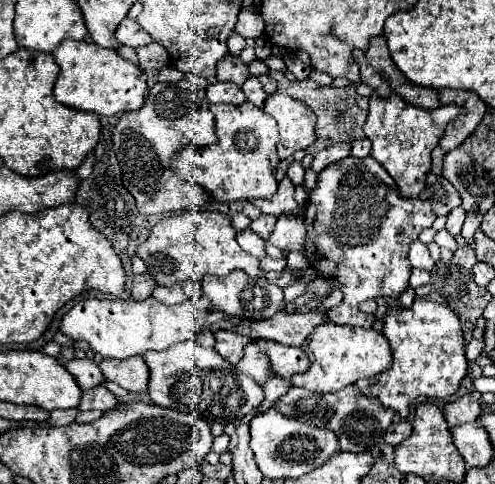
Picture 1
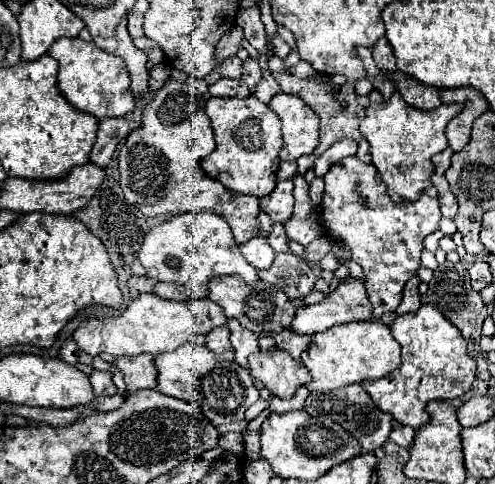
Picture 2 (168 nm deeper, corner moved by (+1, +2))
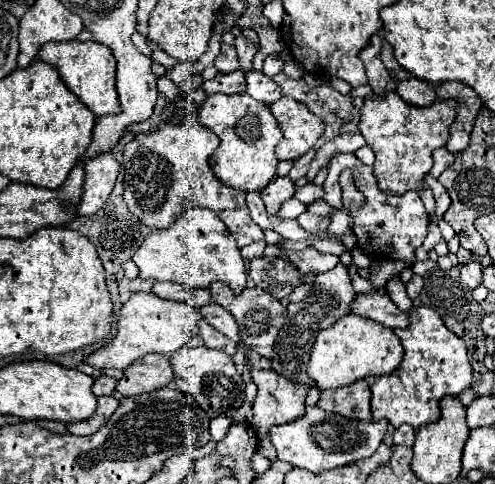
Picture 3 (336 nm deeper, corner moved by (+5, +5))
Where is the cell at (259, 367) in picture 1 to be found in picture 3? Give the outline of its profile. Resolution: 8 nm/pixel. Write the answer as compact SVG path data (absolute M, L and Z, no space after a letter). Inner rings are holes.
M206 304L200 308L200 312L204 314L206 322L212 324L216 330L220 330L224 336L228 336L234 344L240 344L240 334L238 334L238 324L234 322L234 316L230 312L226 312L226 308L218 306L218 304Z

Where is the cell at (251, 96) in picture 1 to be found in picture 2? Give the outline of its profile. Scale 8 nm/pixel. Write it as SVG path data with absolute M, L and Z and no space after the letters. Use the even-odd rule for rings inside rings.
M248 57L248 59L242 63L242 79L244 79L244 83L250 87L250 91L256 89L260 77L262 77L262 71L260 71L260 67L258 67L258 61L252 59L252 57Z

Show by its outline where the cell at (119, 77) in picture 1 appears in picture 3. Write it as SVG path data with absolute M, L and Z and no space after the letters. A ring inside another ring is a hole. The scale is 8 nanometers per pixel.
M46 42L38 54L40 60L48 64L56 64L60 78L64 80L66 88L80 98L80 102L90 108L96 116L104 114L118 114L120 100L116 94L116 58L112 50L98 42Z

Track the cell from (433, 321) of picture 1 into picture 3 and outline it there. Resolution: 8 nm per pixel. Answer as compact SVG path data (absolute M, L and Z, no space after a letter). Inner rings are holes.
M430 306L410 310L410 326L394 330L404 346L400 366L386 376L368 376L366 382L372 390L372 416L374 420L388 420L394 428L410 424L414 428L436 422L440 418L438 402L442 396L458 396L472 384L472 366L466 356L464 340L454 336L442 324L442 318Z

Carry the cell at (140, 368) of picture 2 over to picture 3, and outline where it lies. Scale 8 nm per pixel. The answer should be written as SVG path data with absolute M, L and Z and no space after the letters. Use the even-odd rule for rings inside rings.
M146 354L124 370L124 376L118 380L116 390L122 396L138 396L168 386L170 382L172 368L168 358L162 354Z

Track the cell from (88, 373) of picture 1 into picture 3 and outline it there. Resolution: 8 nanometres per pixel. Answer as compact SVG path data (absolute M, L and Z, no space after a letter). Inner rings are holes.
M102 374L102 376L98 376L96 380L94 380L94 386L92 386L92 392L96 394L96 396L104 396L104 394L112 394L114 392L114 388L116 388L116 378L110 378L110 376L106 376L106 374Z

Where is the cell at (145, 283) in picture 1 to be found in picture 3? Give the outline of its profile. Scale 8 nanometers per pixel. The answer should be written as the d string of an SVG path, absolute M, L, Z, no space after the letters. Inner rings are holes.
M122 278L120 284L118 284L118 290L120 290L120 300L122 302L128 302L128 298L134 294L134 292L152 292L152 286L154 286L154 280L144 280L144 278Z

